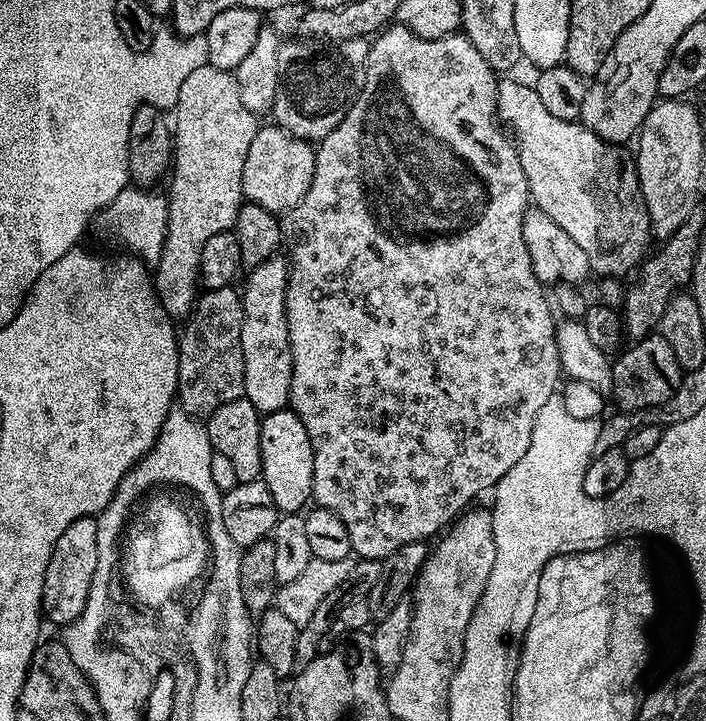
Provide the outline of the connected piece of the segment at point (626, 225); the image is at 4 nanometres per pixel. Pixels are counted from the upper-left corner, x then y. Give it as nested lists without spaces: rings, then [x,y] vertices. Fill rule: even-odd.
[[[504,78],[497,83],[494,112],[514,141],[518,162],[522,164],[522,174],[526,174],[531,203],[549,215],[562,230],[566,230],[574,244],[586,252],[593,273],[597,272],[600,276],[631,273],[649,255],[648,240],[653,239],[650,218],[641,201],[635,159],[631,155],[627,156],[621,145],[608,143],[583,124],[554,118],[554,114],[542,106],[542,98],[538,98],[531,83],[519,84],[516,80],[508,79],[512,78]]]

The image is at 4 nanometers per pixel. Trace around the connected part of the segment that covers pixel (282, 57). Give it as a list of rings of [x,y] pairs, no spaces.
[[[315,38],[285,39],[278,50],[278,94],[270,113],[275,127],[286,130],[294,138],[319,142],[342,122],[348,108],[356,100],[360,86],[364,83],[364,65],[368,58],[369,41],[364,38],[321,42]]]

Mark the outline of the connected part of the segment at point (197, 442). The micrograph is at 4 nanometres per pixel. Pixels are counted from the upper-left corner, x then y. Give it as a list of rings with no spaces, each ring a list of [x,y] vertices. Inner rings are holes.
[[[176,406],[169,411],[168,416],[164,419],[164,425],[161,426],[160,432],[156,435],[156,442],[153,444],[151,450],[146,453],[141,460],[136,461],[136,465],[133,466],[131,472],[126,473],[120,480],[120,485],[116,487],[116,492],[112,495],[112,500],[106,505],[103,512],[99,513],[96,525],[98,526],[98,566],[110,566],[112,562],[112,542],[114,542],[114,536],[120,528],[120,522],[124,518],[124,512],[126,512],[126,506],[128,504],[142,504],[142,502],[148,502],[152,500],[152,496],[162,496],[158,492],[154,492],[154,486],[152,482],[154,480],[178,480],[178,482],[186,482],[186,484],[192,484],[194,488],[198,488],[202,494],[204,494],[204,502],[208,506],[208,512],[210,512],[210,520],[214,520],[210,524],[210,532],[212,532],[212,540],[214,540],[214,546],[222,552],[230,552],[230,556],[234,554],[240,554],[241,549],[236,547],[236,544],[230,538],[230,534],[226,534],[226,526],[222,526],[222,510],[220,509],[220,497],[221,492],[214,486],[214,478],[210,478],[210,458],[212,457],[212,444],[208,440],[207,427],[197,417],[191,416],[188,412],[185,412],[183,408]]]

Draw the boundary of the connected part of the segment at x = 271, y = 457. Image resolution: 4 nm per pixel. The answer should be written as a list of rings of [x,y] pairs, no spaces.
[[[291,410],[267,413],[260,422],[262,438],[262,478],[274,498],[277,509],[284,514],[296,514],[304,503],[312,500],[314,482],[314,450],[306,426]]]

